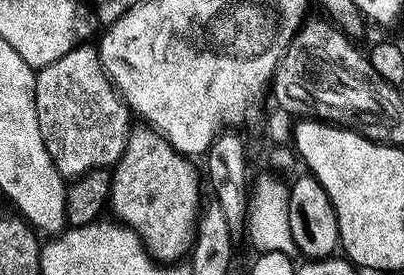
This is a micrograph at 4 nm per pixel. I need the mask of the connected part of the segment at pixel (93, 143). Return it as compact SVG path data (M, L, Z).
M80 44L74 50L70 50L65 56L61 56L61 60L57 60L53 64L42 67L35 75L35 91L37 92L37 120L41 120L41 140L45 140L45 148L49 152L49 156L53 156L53 164L57 168L57 172L65 180L74 180L84 178L93 170L107 170L114 167L115 163L123 157L123 150L127 147L127 141L133 133L133 115L127 109L126 102L119 97L119 91L112 84L106 72L103 70L103 65L99 59L98 49L91 44Z

